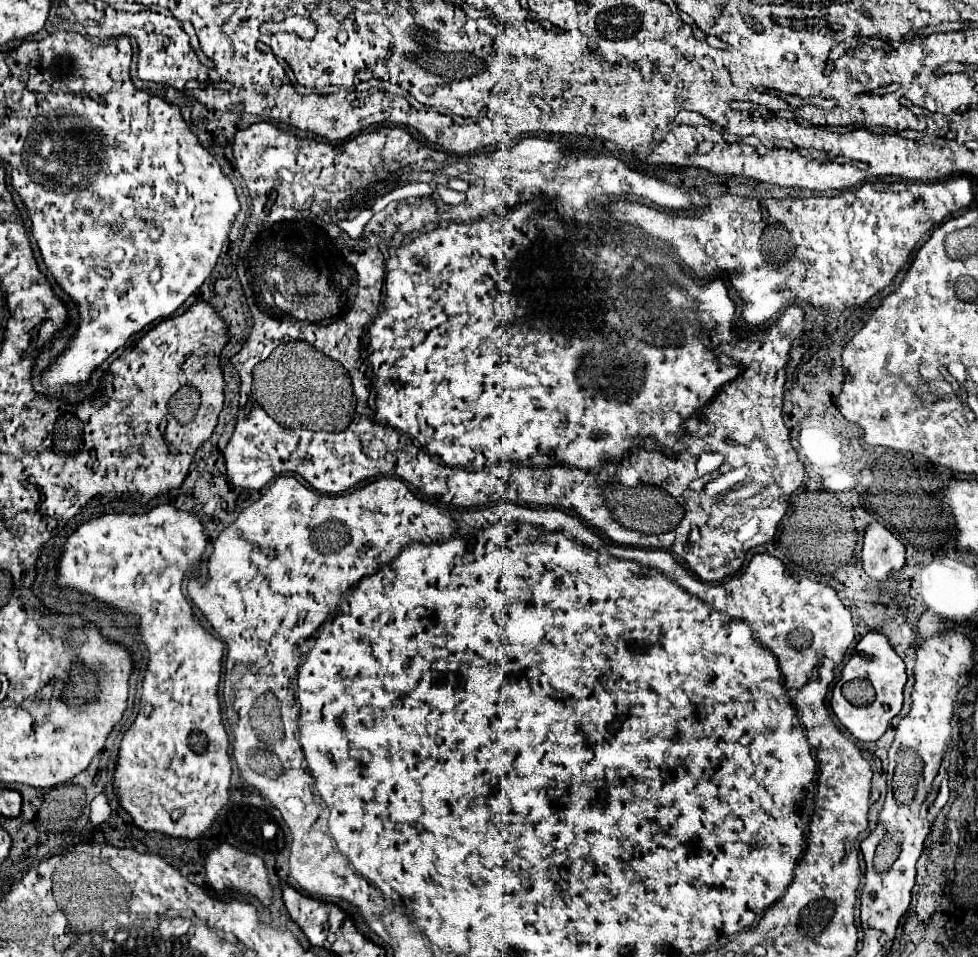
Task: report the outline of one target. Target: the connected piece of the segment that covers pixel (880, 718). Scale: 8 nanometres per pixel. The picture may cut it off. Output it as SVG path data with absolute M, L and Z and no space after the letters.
M867 632L857 642L851 660L843 666L841 678L831 694L831 710L857 740L875 742L885 734L889 722L901 712L905 682L905 664L891 648L887 636Z

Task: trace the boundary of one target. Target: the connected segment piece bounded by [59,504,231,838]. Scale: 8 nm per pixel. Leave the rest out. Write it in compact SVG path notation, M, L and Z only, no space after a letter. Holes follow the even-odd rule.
M157 506L151 512L143 514L143 516L129 516L129 514L105 514L101 518L83 522L73 536L69 536L63 556L59 560L59 584L61 586L71 586L77 588L81 592L87 592L91 596L95 596L101 602L107 602L111 606L115 606L121 612L129 612L133 618L139 620L141 626L141 638L149 650L149 666L147 666L147 676L143 682L143 696L141 696L141 710L137 716L137 722L127 730L127 736L123 736L121 742L121 750L119 750L119 760L117 760L117 770L115 770L115 786L117 786L117 796L121 800L121 806L131 814L133 822L151 832L163 832L167 836L177 836L177 838L199 838L207 828L211 828L213 820L217 818L219 810L227 804L229 800L229 786L231 786L231 762L227 756L227 732L221 724L221 714L219 714L219 700L217 700L217 686L219 686L219 676L221 676L221 658L223 658L223 642L215 640L211 634L207 634L197 620L193 618L191 606L187 604L183 592L181 592L181 582L183 576L187 572L189 566L197 566L201 556L205 552L205 532L203 526L199 522L197 516L189 514L189 512L181 512L173 506ZM199 732L203 736L207 736L207 748L203 752L195 752L191 746L191 736Z

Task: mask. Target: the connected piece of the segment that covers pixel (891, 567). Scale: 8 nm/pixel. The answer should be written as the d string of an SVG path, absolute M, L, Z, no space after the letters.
M871 522L863 536L863 570L877 580L889 578L905 564L905 546L879 522Z

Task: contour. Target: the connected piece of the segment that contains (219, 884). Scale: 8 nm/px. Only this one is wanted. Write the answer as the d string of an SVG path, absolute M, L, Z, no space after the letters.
M227 842L217 844L215 848L209 850L205 858L205 874L213 890L223 892L223 890L239 890L243 894L253 894L261 900L263 906L271 904L271 884L267 876L267 868L263 860L255 854L245 854L243 850L237 850L235 846L229 846Z

